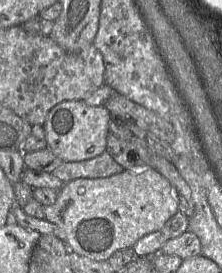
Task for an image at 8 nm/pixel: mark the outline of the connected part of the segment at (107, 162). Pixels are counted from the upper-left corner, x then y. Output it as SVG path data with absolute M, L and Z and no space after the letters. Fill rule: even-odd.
M105 150L92 159L63 162L51 173L66 183L78 178L107 178L123 171L124 168Z

